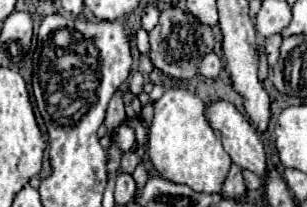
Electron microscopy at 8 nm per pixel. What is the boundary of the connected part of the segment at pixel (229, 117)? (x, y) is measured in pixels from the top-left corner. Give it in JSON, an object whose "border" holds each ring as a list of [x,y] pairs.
{"border":[[[211,100],[205,104],[205,118],[209,120],[215,134],[221,138],[223,148],[229,152],[231,160],[255,172],[257,176],[265,176],[267,166],[267,150],[261,136],[249,124],[249,120],[227,100]]]}

